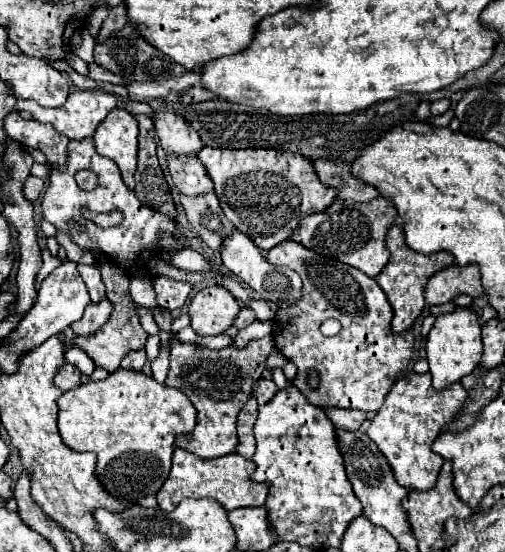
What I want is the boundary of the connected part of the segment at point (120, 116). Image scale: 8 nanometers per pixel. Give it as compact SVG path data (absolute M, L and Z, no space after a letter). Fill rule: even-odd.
M115 108L99 124L93 140L101 156L111 158L129 188L135 188L137 170L137 120L123 108Z

